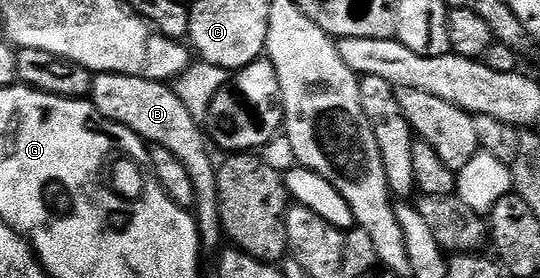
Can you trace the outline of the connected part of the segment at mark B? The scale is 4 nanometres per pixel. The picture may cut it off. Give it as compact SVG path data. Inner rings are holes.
M96 73L92 77L92 93L90 102L96 106L98 113L118 125L126 125L130 130L135 131L145 144L162 149L170 149L178 161L182 161L186 173L190 173L190 181L194 181L194 193L196 194L196 206L194 208L194 218L196 228L200 230L200 246L205 252L221 250L220 242L225 242L224 229L220 225L220 194L218 193L218 170L217 160L212 160L212 155L208 152L210 139L202 126L201 120L190 117L190 109L182 105L182 101L177 97L175 90L167 82L155 79L143 79L133 75L119 75L118 73Z

